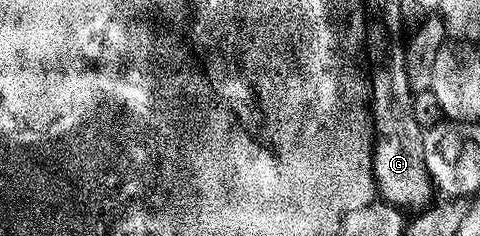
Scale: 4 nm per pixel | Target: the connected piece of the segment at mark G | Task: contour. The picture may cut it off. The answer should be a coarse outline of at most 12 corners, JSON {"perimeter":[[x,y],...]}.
{"perimeter":[[370,72],[372,178],[379,199],[424,210],[434,185],[424,137],[392,72]]}

